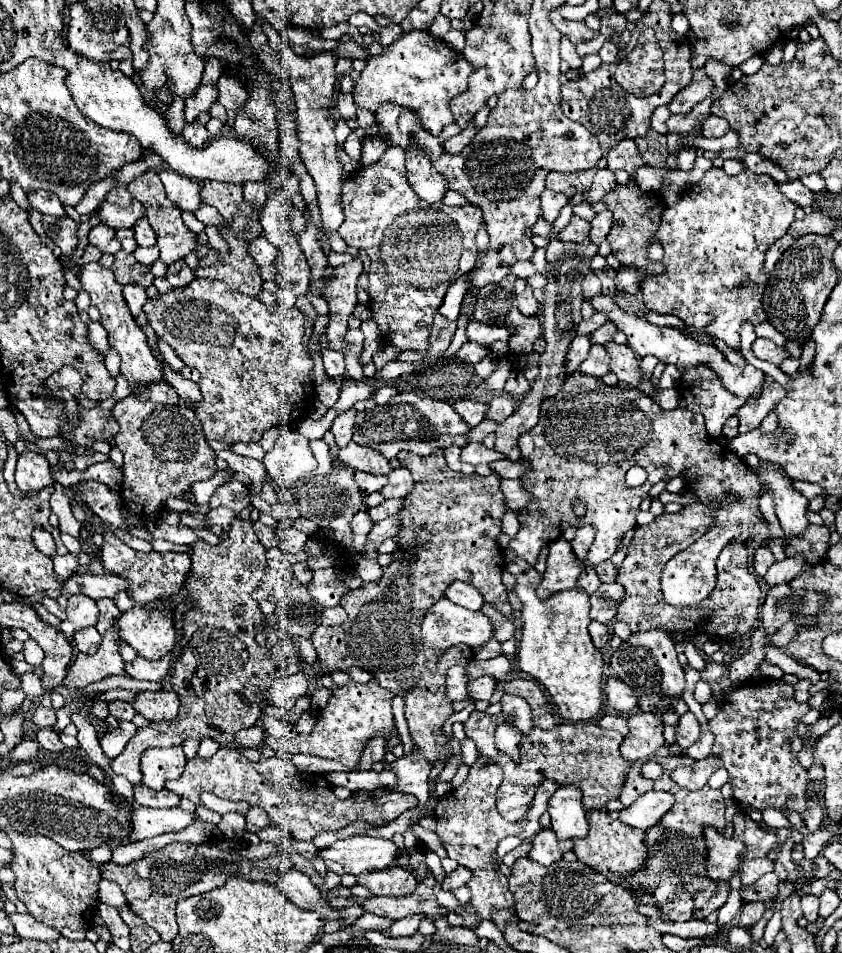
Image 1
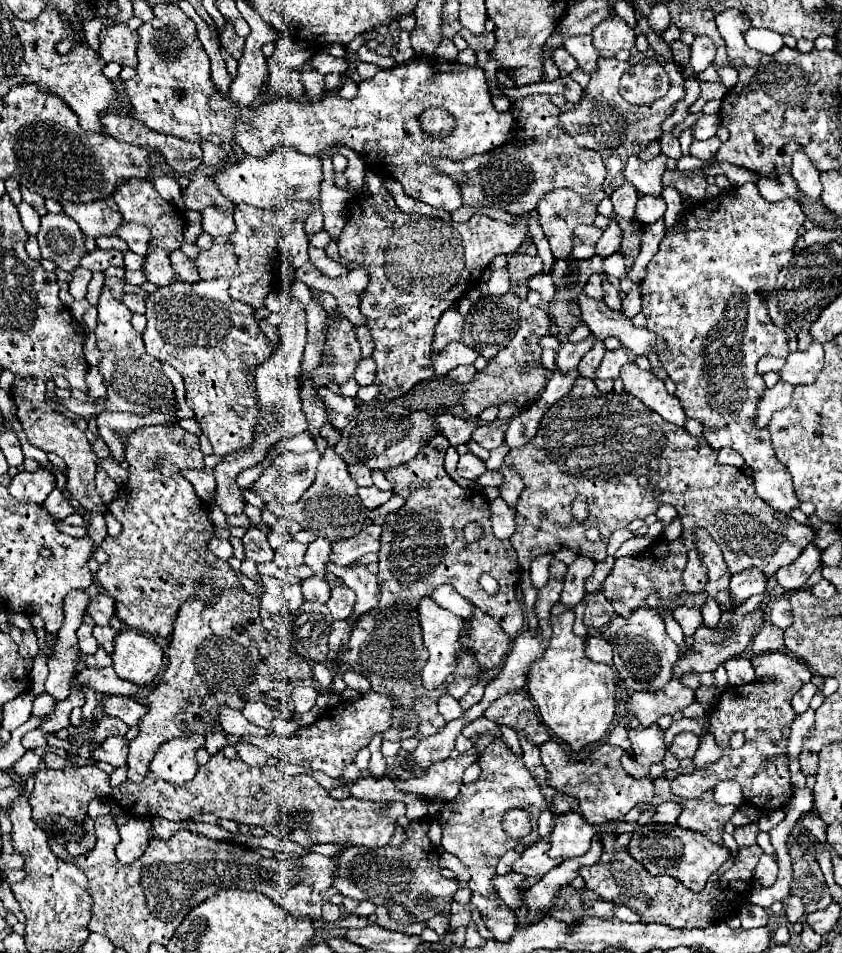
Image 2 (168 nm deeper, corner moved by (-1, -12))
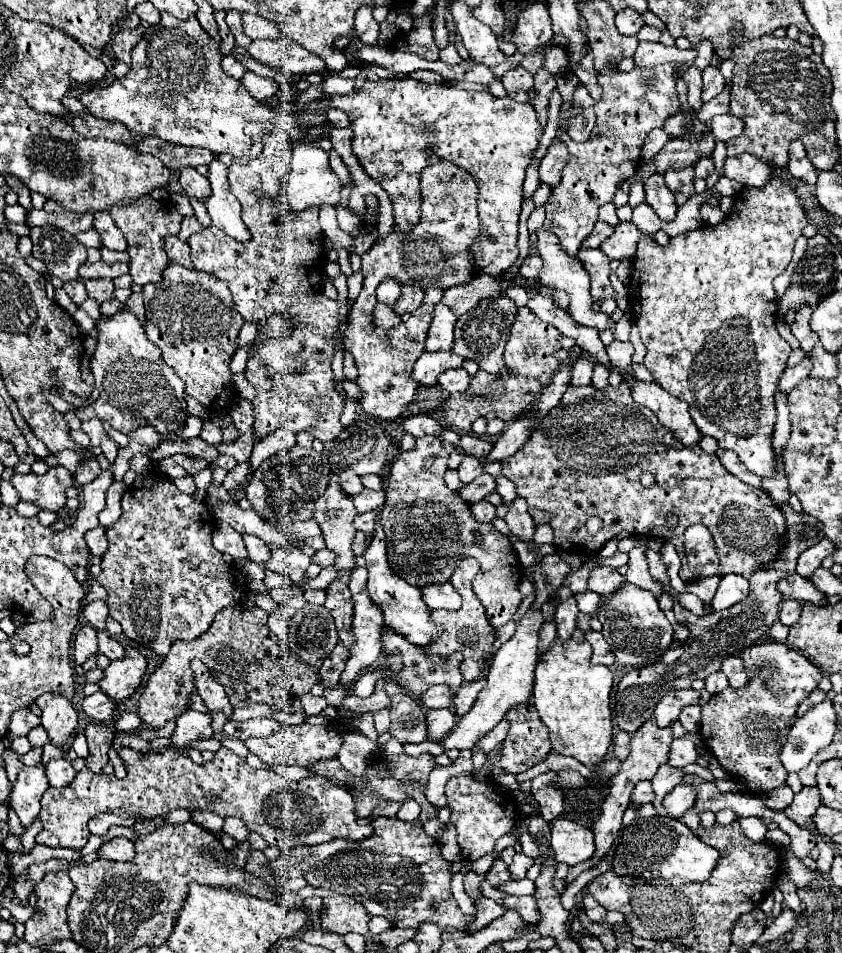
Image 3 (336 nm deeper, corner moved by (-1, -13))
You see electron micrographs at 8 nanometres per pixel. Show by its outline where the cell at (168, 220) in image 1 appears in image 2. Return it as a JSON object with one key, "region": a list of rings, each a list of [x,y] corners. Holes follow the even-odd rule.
{"region":[[[128,180],[126,184],[118,186],[112,198],[118,204],[118,212],[126,222],[142,224],[150,230],[150,244],[148,256],[144,262],[144,276],[148,282],[156,286],[168,286],[174,280],[174,272],[170,266],[170,252],[182,246],[182,230],[184,230],[184,214],[170,202],[166,202],[152,186],[150,180]]]}

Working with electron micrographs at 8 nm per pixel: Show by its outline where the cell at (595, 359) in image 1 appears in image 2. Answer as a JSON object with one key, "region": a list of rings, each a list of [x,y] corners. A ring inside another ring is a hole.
{"region":[[[618,348],[614,352],[606,352],[604,360],[596,372],[596,378],[618,378],[620,368],[628,362],[628,352],[626,348]]]}

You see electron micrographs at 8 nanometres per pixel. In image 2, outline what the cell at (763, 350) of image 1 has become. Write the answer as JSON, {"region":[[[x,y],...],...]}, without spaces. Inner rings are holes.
{"region":[[[814,340],[808,350],[792,352],[786,358],[786,366],[780,372],[780,380],[790,384],[812,384],[822,366],[824,366],[824,350],[822,344],[816,344]]]}

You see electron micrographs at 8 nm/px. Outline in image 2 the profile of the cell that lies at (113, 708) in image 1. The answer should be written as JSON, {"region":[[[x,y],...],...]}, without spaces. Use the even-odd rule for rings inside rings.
{"region":[[[104,716],[104,718],[96,724],[96,728],[92,730],[92,738],[94,738],[96,748],[100,748],[102,742],[104,742],[108,736],[124,736],[126,732],[128,732],[128,726],[126,726],[124,722],[114,720],[114,718],[110,718],[110,716]]]}

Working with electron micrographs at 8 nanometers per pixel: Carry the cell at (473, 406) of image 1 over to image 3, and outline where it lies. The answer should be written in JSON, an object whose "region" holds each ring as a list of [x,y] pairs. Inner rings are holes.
{"region":[[[412,415],[404,421],[404,429],[414,437],[424,437],[424,435],[440,435],[446,427],[442,427],[430,415]]]}

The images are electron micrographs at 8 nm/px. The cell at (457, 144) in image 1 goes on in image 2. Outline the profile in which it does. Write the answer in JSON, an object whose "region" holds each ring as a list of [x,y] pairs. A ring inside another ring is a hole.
{"region":[[[168,2],[156,4],[154,14],[156,18],[152,22],[138,28],[140,64],[136,76],[124,82],[124,92],[132,106],[128,116],[144,122],[154,132],[172,134],[188,142],[208,140],[216,146],[236,144],[244,154],[256,158],[268,156],[268,152],[278,146],[294,146],[304,154],[318,154],[332,144],[344,144],[358,152],[372,172],[398,180],[408,196],[442,210],[462,206],[460,188],[434,166],[422,164],[422,154],[432,152],[434,156],[462,161],[504,144],[522,144],[522,140],[516,138],[512,112],[498,112],[492,106],[492,96],[480,66],[468,66],[466,70],[456,62],[440,64],[436,58],[416,56],[408,64],[380,70],[374,78],[362,80],[352,100],[344,100],[338,94],[324,96],[316,102],[296,102],[288,96],[276,96],[266,104],[240,106],[212,82],[210,60],[198,40],[194,20],[188,18],[178,4]],[[434,104],[442,104],[442,110],[456,118],[454,132],[440,142],[424,135],[418,122],[420,114]]]}

